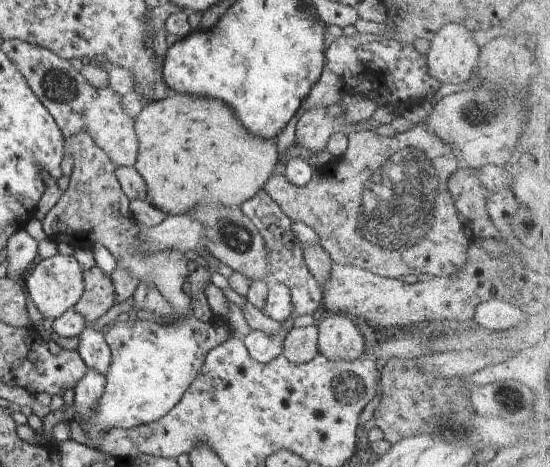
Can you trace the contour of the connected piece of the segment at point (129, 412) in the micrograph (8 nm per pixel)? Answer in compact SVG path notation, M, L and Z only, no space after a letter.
M194 315L183 316L181 320L171 324L143 322L137 319L135 322L114 322L107 325L102 332L110 349L111 365L105 376L106 384L103 393L97 400L99 404L95 404L95 414L84 424L108 431L117 428L129 430L160 420L181 400L183 392L201 372L205 356L213 348L228 340L229 336L234 335L232 330L233 328L224 320L213 317L209 322L203 322Z

